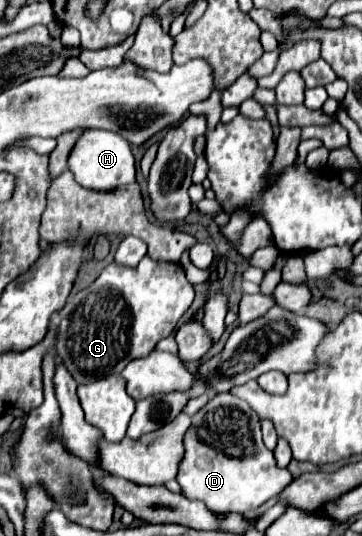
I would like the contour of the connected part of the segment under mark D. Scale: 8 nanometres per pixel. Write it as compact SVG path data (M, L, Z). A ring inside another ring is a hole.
M217 393L209 399L209 403L193 415L193 423L189 431L185 433L185 457L179 465L177 481L183 489L183 495L187 499L199 499L211 509L213 513L227 515L227 513L241 513L245 515L251 509L257 509L261 503L269 501L271 497L277 497L291 481L293 475L289 469L277 467L275 455L265 449L261 441L261 421L257 413L237 397L229 393Z

